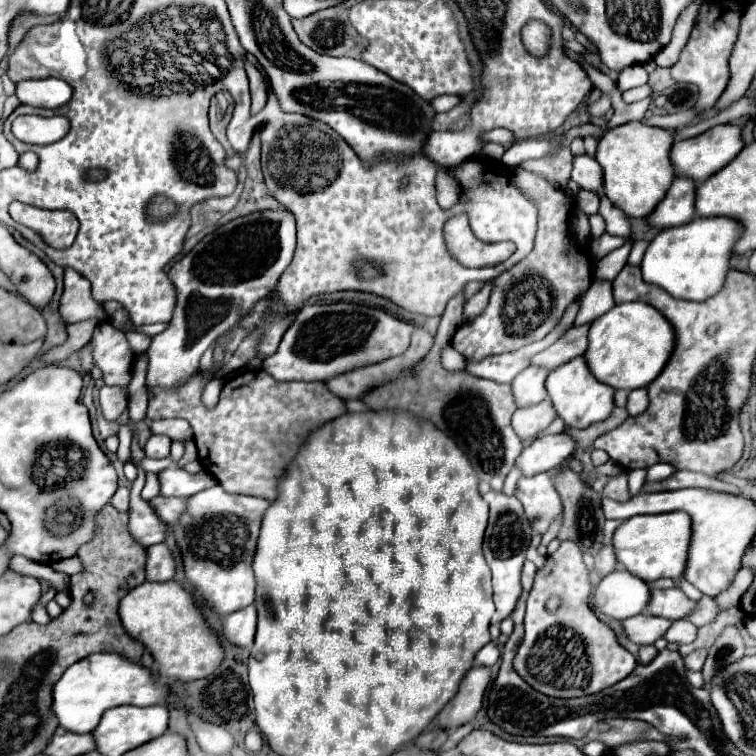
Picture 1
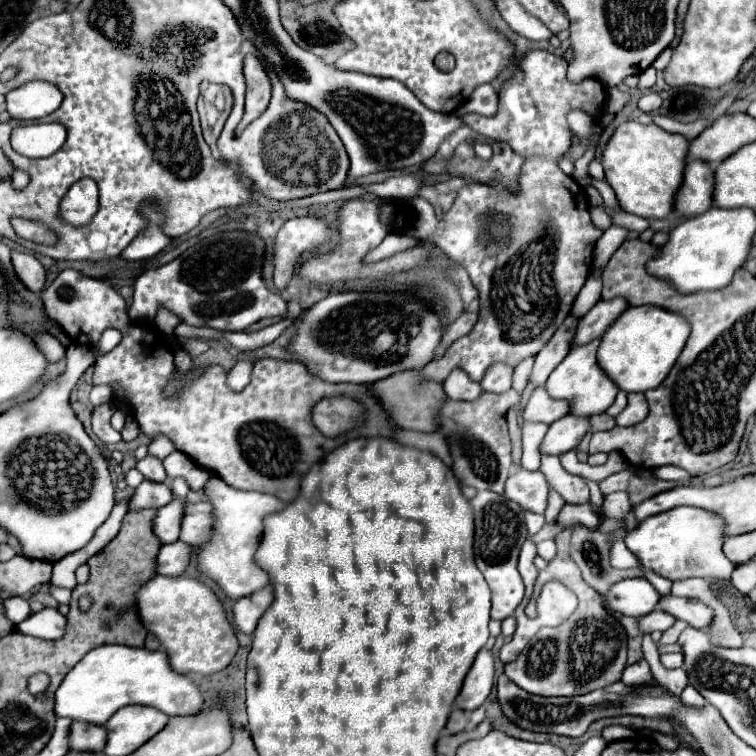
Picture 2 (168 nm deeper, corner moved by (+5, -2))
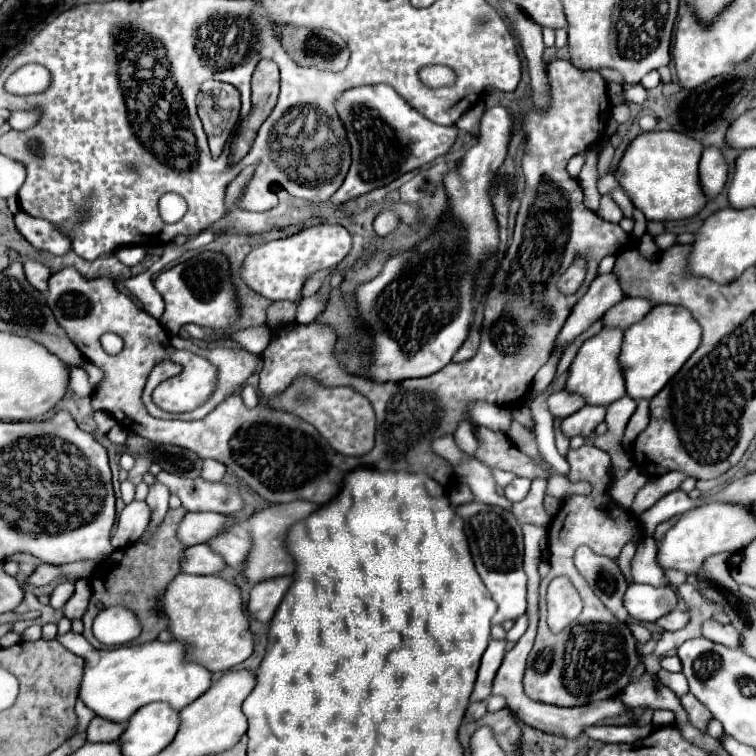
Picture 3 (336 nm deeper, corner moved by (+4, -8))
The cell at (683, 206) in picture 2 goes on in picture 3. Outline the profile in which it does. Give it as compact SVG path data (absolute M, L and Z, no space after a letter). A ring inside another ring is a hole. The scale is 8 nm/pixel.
M706 148L702 152L698 174L700 174L700 186L706 194L706 198L708 200L716 198L728 178L728 166L718 148Z

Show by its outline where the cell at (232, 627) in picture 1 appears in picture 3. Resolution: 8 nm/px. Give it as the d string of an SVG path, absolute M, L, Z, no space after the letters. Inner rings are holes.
M290 576L264 580L250 590L248 598L248 614L258 622L270 622L274 610L282 602L286 590L290 586Z

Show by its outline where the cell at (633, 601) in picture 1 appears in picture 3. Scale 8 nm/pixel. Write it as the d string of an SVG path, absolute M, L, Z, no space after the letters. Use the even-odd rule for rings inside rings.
M630 584L624 594L624 608L638 622L656 622L664 614L676 608L678 596L668 586L648 586L648 584Z

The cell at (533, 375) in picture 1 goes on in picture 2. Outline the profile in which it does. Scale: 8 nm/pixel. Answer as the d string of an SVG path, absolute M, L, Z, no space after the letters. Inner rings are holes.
M569 314L565 322L557 328L557 332L551 336L551 340L543 346L543 350L535 356L531 382L535 382L537 386L543 386L549 374L553 372L553 368L563 362L563 358L571 350L567 348L567 344L571 344L571 332L575 332L575 324L579 324L579 318L575 314Z

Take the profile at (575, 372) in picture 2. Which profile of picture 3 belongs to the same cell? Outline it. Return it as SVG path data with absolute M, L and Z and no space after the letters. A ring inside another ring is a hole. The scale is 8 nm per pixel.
M600 330L596 336L588 338L580 346L574 362L568 368L568 378L566 378L564 390L582 396L588 406L610 406L612 402L620 400L626 394L622 370L618 364L622 334L624 334L624 330Z

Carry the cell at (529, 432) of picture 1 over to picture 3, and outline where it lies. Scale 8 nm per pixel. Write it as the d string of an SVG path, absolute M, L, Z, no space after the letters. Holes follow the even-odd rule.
M562 390L562 392L550 394L548 400L546 400L546 406L548 406L548 410L554 418L562 420L562 418L578 412L584 406L584 400L576 394L568 394L566 390Z

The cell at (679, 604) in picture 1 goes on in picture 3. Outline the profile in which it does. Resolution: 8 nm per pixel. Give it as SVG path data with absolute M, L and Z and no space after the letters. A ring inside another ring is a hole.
M706 620L702 624L702 636L712 642L720 642L732 648L738 648L738 642L740 642L740 636L732 624L722 624L716 620Z

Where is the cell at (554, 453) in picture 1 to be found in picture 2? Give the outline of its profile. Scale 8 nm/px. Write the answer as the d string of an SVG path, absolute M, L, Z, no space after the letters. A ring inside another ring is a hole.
M563 416L559 422L553 422L541 442L541 452L543 454L553 454L559 456L567 450L575 450L581 438L589 432L589 416Z

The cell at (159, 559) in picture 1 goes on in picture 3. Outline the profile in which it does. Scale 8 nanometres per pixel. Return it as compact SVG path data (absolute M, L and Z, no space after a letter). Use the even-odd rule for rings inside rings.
M196 544L184 550L180 558L180 570L184 574L216 574L224 568L224 560L214 554L206 544Z

